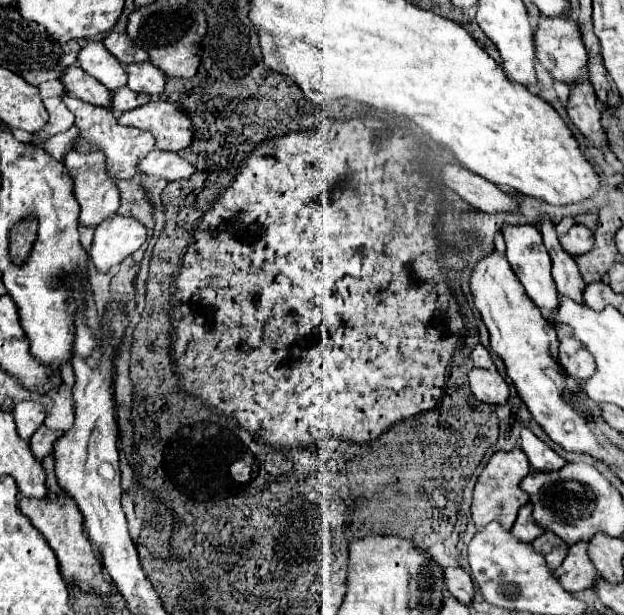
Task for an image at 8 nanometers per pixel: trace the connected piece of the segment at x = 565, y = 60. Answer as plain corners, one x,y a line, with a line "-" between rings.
541,18
535,32
535,46
537,46
537,58
543,64
543,68
551,74
553,80
563,82
567,86
575,86
579,82
589,80
587,70
587,52
579,36
579,28
575,22
565,22
565,18

